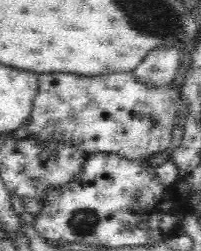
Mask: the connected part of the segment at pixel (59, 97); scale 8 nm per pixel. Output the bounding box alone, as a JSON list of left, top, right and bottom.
[25,72,184,158]

